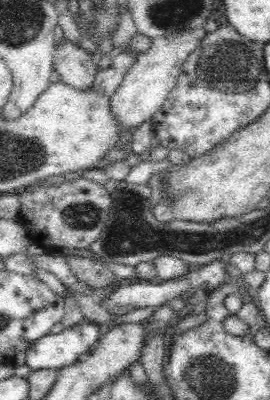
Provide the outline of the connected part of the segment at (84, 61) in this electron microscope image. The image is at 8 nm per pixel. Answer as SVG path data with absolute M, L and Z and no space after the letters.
M65 38L61 45L55 46L53 70L58 73L60 82L80 91L92 89L98 70L91 54Z

